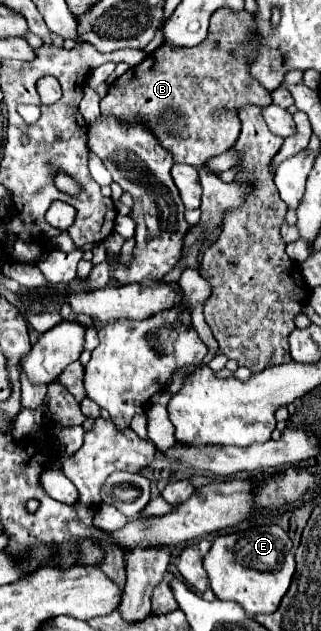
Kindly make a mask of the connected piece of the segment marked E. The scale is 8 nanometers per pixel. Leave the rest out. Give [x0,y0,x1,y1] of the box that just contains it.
[204,525,294,615]

